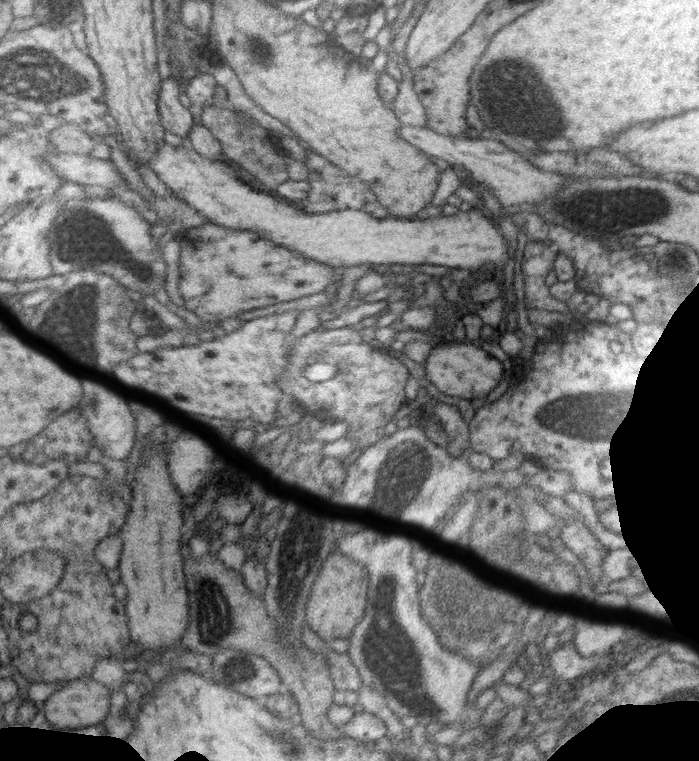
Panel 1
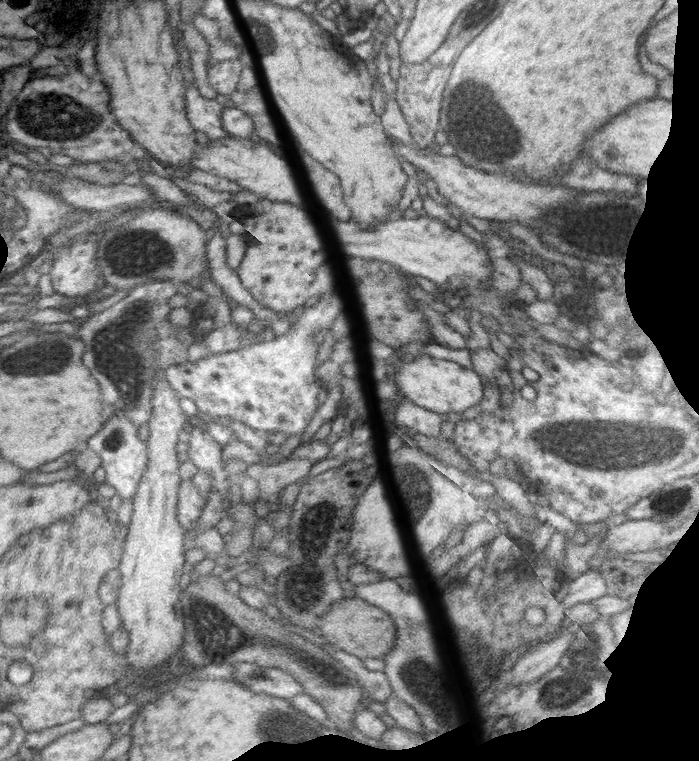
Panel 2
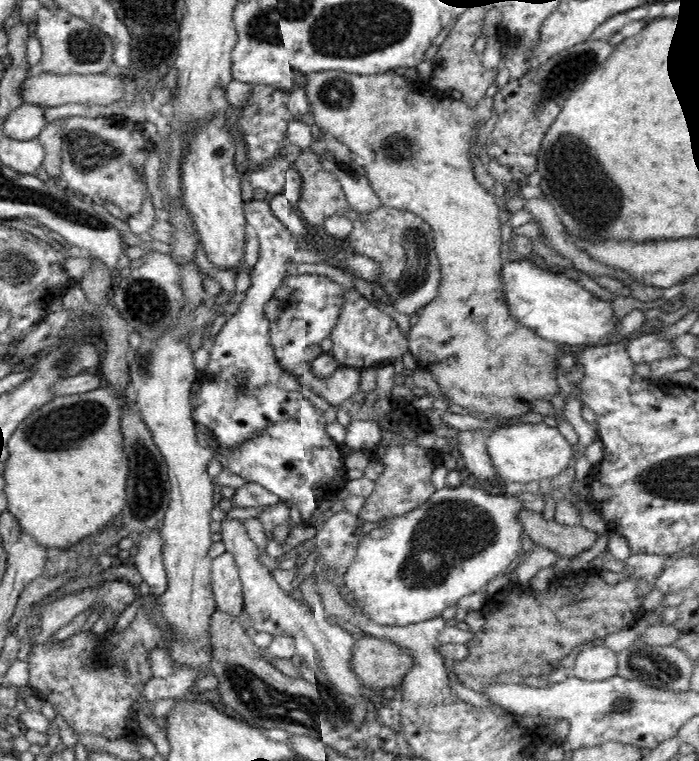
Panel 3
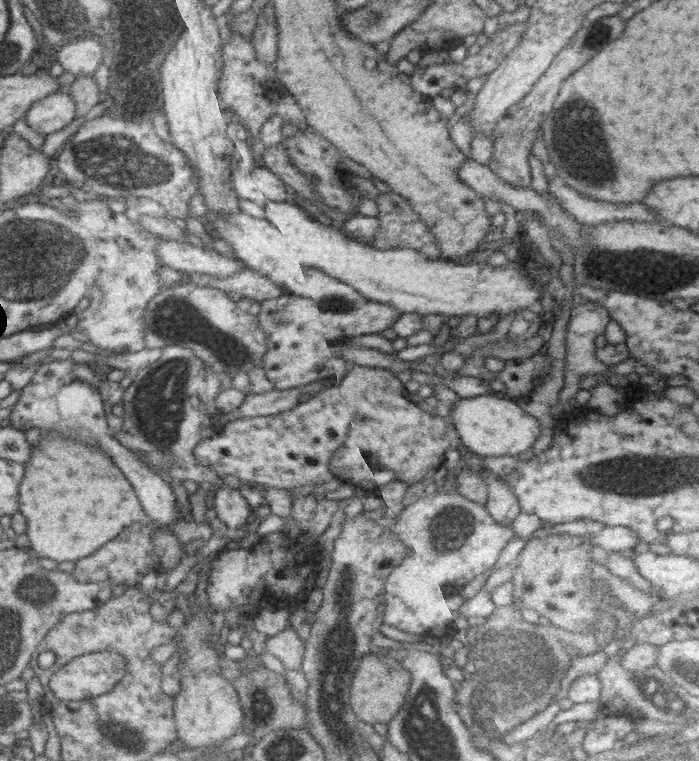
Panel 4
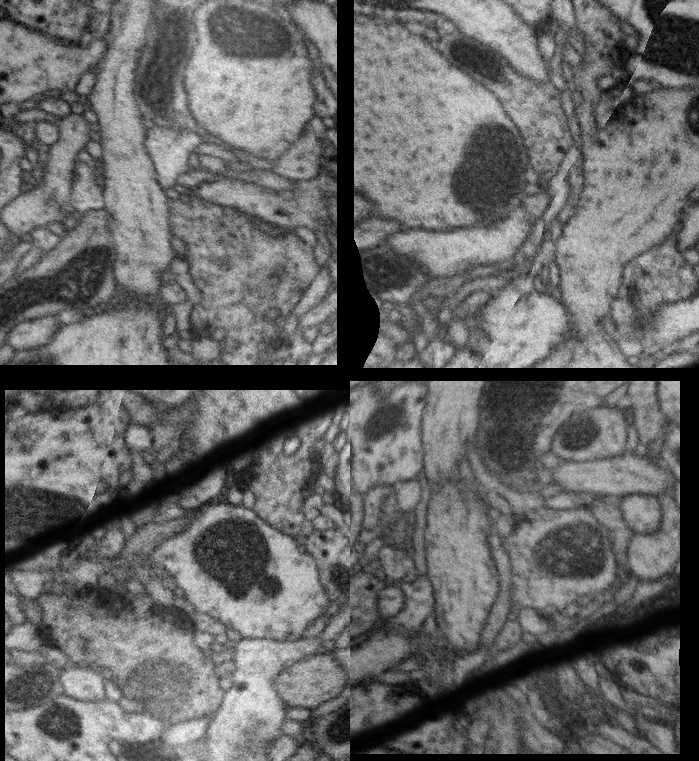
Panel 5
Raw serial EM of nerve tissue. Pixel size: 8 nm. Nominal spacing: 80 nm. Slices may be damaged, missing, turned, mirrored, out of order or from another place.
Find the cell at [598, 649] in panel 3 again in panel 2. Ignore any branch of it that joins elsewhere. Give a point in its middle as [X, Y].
[530, 668]

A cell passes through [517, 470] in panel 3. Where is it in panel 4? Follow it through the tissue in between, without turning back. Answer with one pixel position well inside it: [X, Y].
[489, 426]

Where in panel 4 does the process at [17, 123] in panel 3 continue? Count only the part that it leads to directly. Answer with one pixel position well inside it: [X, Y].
[52, 114]

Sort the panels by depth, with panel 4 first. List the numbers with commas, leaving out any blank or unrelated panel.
4, 1, 2, 5, 3

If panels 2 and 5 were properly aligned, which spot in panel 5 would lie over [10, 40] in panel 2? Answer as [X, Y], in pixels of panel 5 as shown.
[600, 460]

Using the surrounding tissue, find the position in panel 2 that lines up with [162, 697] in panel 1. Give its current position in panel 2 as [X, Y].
[164, 719]

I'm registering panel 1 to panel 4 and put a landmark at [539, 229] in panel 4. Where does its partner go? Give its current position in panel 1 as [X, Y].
[485, 178]

